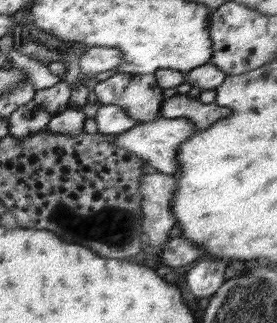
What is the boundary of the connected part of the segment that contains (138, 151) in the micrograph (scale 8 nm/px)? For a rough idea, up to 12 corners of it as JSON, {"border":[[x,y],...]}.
{"border":[[158,118],[113,143],[156,171],[175,175],[190,120]]}

